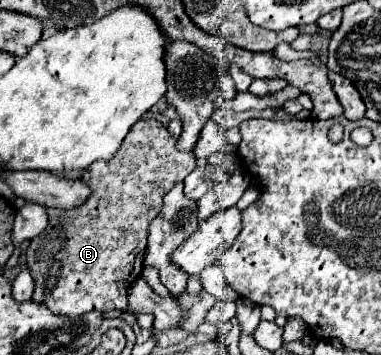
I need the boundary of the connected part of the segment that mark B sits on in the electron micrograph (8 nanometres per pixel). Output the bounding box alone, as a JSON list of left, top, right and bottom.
[26,119,196,319]

